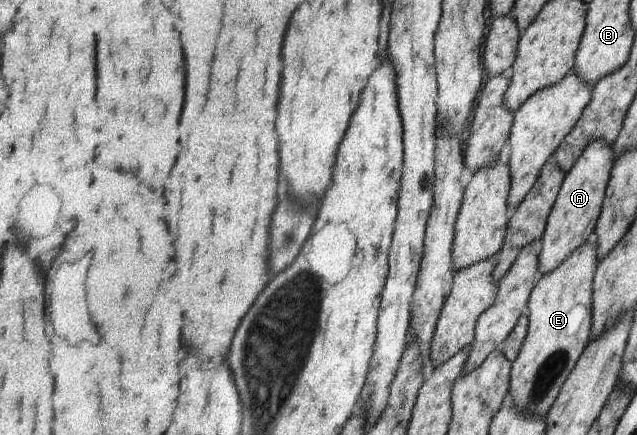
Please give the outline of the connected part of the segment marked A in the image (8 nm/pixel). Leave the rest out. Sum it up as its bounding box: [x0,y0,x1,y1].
[536,140,614,278]

